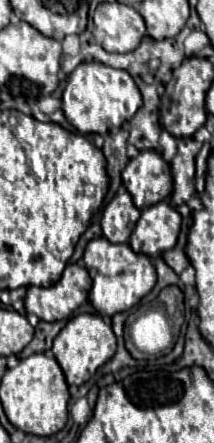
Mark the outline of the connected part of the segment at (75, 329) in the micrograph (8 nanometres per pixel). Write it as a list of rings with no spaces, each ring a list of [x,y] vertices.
[[[82,313],[72,317],[66,327],[60,331],[60,335],[54,339],[52,353],[56,361],[60,363],[68,385],[82,385],[86,383],[98,367],[102,367],[114,353],[116,353],[116,335],[108,323],[100,315],[90,315]]]

